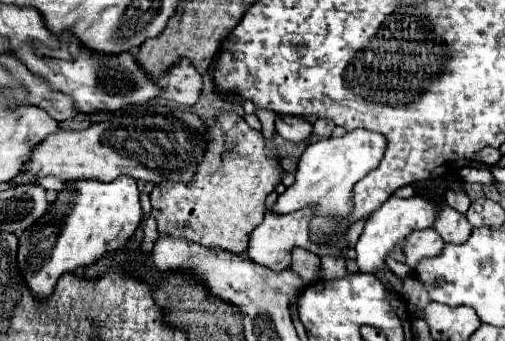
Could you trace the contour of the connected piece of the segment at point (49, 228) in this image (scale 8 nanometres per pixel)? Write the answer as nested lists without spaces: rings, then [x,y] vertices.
[[[120,175],[110,183],[96,179],[68,181],[56,201],[48,205],[48,211],[20,237],[18,265],[28,287],[38,299],[48,297],[62,273],[86,267],[106,253],[124,247],[140,221],[140,191],[134,177]]]

